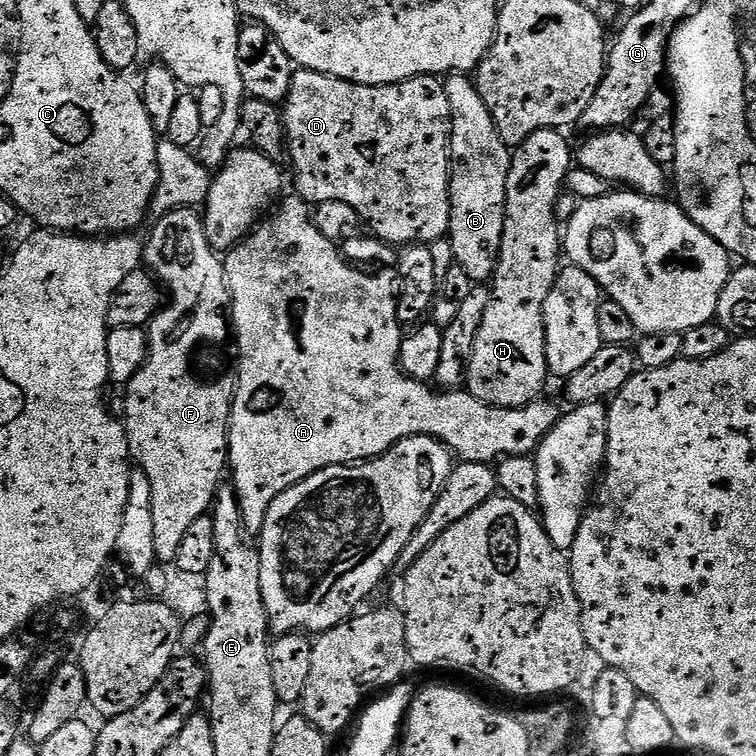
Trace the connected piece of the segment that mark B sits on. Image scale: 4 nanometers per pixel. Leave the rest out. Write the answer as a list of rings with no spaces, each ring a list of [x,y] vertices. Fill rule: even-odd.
[[[452,74],[443,81],[446,98],[450,98],[452,139],[450,141],[450,226],[446,239],[453,246],[453,258],[473,282],[488,282],[496,275],[504,233],[506,182],[512,165],[509,145],[498,134],[482,94],[478,94],[473,77]]]

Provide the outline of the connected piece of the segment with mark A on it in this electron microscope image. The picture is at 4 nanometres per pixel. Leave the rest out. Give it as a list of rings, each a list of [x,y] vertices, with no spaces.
[[[295,194],[289,196],[289,200],[281,199],[275,211],[263,222],[257,223],[256,227],[223,257],[224,276],[228,279],[228,292],[232,296],[230,315],[238,349],[238,363],[235,365],[236,393],[232,399],[232,413],[228,423],[228,468],[230,480],[232,476],[230,484],[240,507],[240,518],[244,523],[245,533],[260,533],[270,502],[274,502],[278,494],[302,482],[310,474],[335,464],[358,464],[365,460],[374,460],[383,452],[391,450],[399,440],[411,436],[433,436],[448,448],[453,457],[463,462],[492,464],[506,456],[532,456],[544,435],[559,422],[561,409],[556,409],[550,401],[544,400],[545,398],[537,398],[523,408],[499,408],[474,398],[467,390],[437,390],[431,383],[407,376],[400,368],[402,325],[396,316],[397,273],[392,270],[363,272],[365,270],[363,267],[349,263],[338,247],[337,241],[326,238],[326,235],[318,230],[313,220],[313,209],[308,201],[300,199]]]

